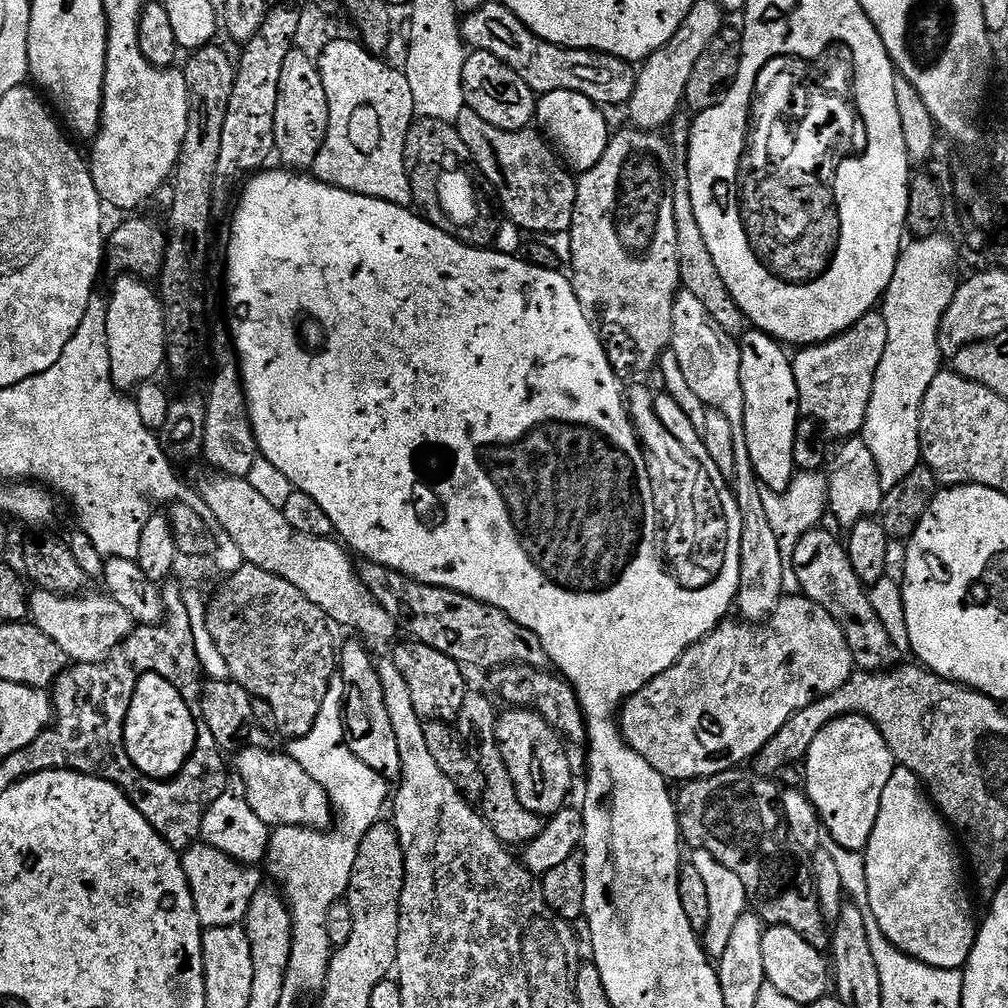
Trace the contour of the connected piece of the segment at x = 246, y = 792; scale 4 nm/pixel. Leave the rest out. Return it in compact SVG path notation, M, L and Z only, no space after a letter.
M244 746L235 753L236 768L234 764L234 772L240 775L239 787L245 799L248 800L251 810L258 814L258 818L269 826L276 828L285 828L286 826L294 826L295 828L315 828L324 830L333 823L334 813L332 805L328 803L328 795L324 793L322 788L318 786L310 774L306 774L306 770L302 770L302 766L298 766L298 762L291 754L284 756L280 752L271 752L268 748L248 748Z

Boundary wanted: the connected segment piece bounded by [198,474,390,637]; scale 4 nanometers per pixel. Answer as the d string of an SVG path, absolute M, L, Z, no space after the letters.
M227 474L208 475L212 476L204 476L201 478L200 484L198 483L199 499L202 504L204 500L205 506L212 511L211 519L213 521L216 519L220 523L221 530L232 539L233 546L244 555L243 559L247 563L258 566L270 574L278 574L282 578L286 578L286 582L290 582L290 586L298 586L298 590L302 590L302 594L306 594L306 598L310 598L310 602L314 602L314 606L318 606L318 610L325 612L333 625L341 624L344 628L353 628L354 631L361 632L361 634L356 633L361 637L376 636L390 627L386 610L382 610L382 606L376 601L374 594L370 594L368 587L360 581L357 565L355 563L352 565L353 557L343 543L326 536L307 536L294 530L294 526L290 526L290 522L286 522L283 511L277 505L275 508L251 484L251 479Z

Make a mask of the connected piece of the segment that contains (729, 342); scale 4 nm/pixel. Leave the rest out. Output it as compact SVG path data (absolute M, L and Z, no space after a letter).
M681 290L676 293L674 302L670 352L676 355L676 364L680 367L679 379L683 384L690 386L708 408L726 414L726 419L734 430L734 491L738 510L742 514L741 586L735 589L734 595L736 604L740 607L739 615L745 621L767 621L785 595L786 565L782 562L782 550L778 550L778 538L774 538L774 529L770 526L770 518L766 515L766 506L762 502L764 490L752 468L750 450L746 450L739 343L733 336L726 334L726 330L722 330L718 322L710 318L701 300L694 298L694 294Z

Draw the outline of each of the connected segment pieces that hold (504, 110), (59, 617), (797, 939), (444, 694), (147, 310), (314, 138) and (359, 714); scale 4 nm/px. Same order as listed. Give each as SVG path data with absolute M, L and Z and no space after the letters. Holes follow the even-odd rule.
M469 51L462 70L462 86L465 105L472 108L478 118L490 122L490 126L498 126L498 130L522 132L536 119L537 93L532 92L530 86L526 86L526 82L522 82L522 78L510 70L510 66L494 58L494 54Z
M36 590L30 596L30 620L42 634L54 638L58 646L62 646L65 657L69 661L94 663L103 660L116 648L134 627L134 621L118 602L114 602L107 594L88 596L89 594L73 594L61 596L59 592Z
M765 927L762 938L762 966L765 981L786 994L797 1006L810 1006L824 999L830 992L830 964L821 949L810 946L802 934L794 934L789 928Z
M409 639L408 644L400 644L392 652L392 668L402 678L406 678L406 686L410 686L410 702L414 702L414 710L425 721L441 720L452 722L459 717L466 691L461 665L451 660L446 654L434 650L419 640Z
M120 278L113 286L113 296L108 300L106 334L112 359L112 381L121 389L132 390L151 381L162 368L162 353L166 340L162 335L162 305L159 295L154 294L140 278Z
M293 47L282 62L278 80L277 109L274 112L275 155L285 169L311 170L324 145L328 129L328 103L322 86L317 61L311 60L302 50Z
M359 639L352 640L338 652L338 676L347 689L346 703L342 708L342 719L346 729L350 750L370 766L380 776L396 778L400 774L400 755L398 738L394 738L394 726L390 726L390 714L386 710L384 691L380 685L382 673L376 669L372 656L359 644ZM357 640L357 641L356 641Z

